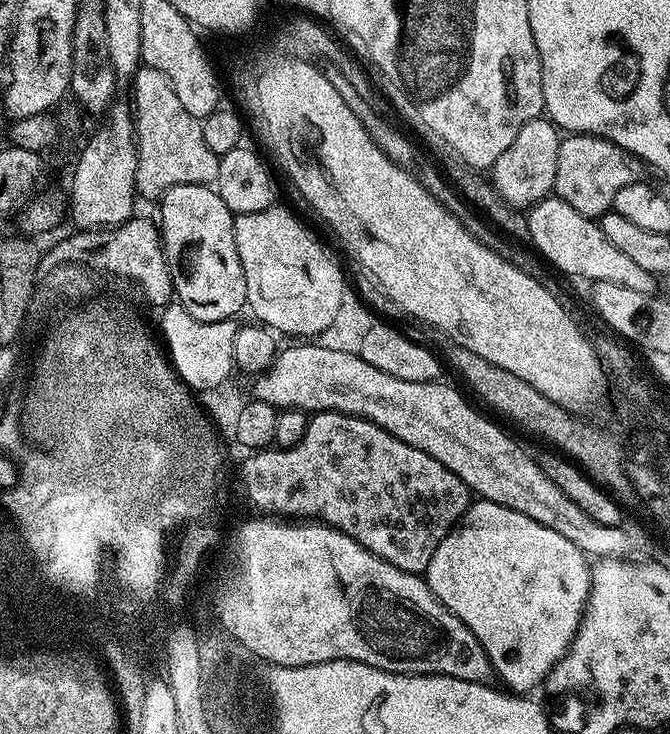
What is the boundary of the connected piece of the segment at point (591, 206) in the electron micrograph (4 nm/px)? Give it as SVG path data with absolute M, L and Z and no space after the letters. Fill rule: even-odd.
M568 134L561 139L558 150L558 170L554 174L554 192L560 199L570 202L578 214L599 218L609 211L622 186L639 181L639 163L634 162L623 148L603 136Z

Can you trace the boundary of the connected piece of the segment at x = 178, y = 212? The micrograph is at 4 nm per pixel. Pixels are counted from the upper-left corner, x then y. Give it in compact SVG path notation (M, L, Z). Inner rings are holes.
M207 184L174 186L159 197L159 204L160 244L164 248L165 262L171 272L175 299L190 315L202 322L233 319L237 315L235 312L240 307L243 309L248 303L246 278L242 274L242 262L238 258L238 246L234 238L234 226L236 225L234 213L228 209L226 202L222 202L215 187Z

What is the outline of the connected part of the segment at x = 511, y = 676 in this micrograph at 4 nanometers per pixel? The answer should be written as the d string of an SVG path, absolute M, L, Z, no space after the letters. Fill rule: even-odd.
M476 498L469 503L468 509L454 527L448 530L442 538L442 542L438 542L428 563L426 579L430 590L438 598L438 602L442 602L442 606L446 606L446 610L450 610L450 614L458 617L470 630L470 634L474 634L474 638L478 640L482 650L486 652L486 658L492 664L495 679L497 681L500 679L499 683L513 693L528 694L531 693L528 692L531 688L536 688L539 684L541 687L547 681L548 671L564 657L565 650L574 638L576 628L580 625L580 615L584 612L584 603L588 600L590 564L585 553L581 552L578 546L574 546L574 542L570 542L570 538L562 538L562 534L558 534L558 530L550 530L550 526L542 526L542 522L534 522L534 518L530 518L518 510L510 510L498 502Z

